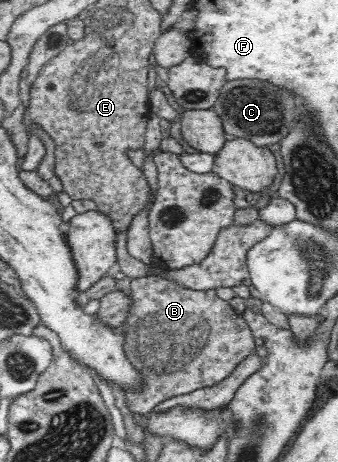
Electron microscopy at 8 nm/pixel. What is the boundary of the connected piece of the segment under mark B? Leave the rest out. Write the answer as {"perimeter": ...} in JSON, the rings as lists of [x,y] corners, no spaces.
{"perimeter":[[[143,275],[130,281],[133,310],[120,328],[125,328],[125,350],[134,367],[145,375],[145,391],[134,394],[134,412],[152,412],[167,399],[184,395],[197,389],[207,388],[228,379],[242,359],[255,349],[252,330],[228,301],[216,296],[215,290],[196,291],[178,283],[170,276]]]}

